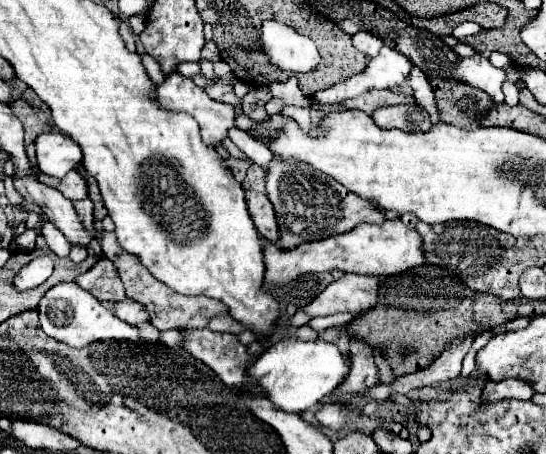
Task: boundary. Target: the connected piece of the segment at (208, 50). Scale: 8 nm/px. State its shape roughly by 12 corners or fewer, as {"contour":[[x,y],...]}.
{"contour":[[207,41],[201,51],[201,61],[221,60],[218,47]]}

